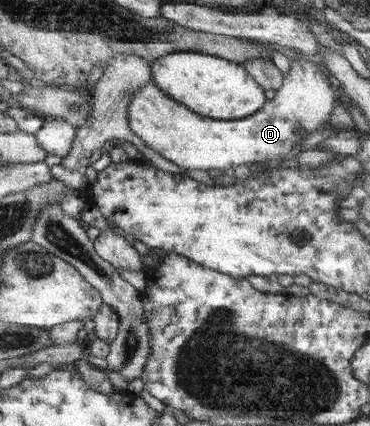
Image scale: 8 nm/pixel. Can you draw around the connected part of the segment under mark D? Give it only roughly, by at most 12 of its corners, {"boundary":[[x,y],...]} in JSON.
{"boundary":[[290,59],[282,87],[246,119],[204,118],[155,81],[128,119],[184,169],[278,166],[329,125],[323,64]]}

